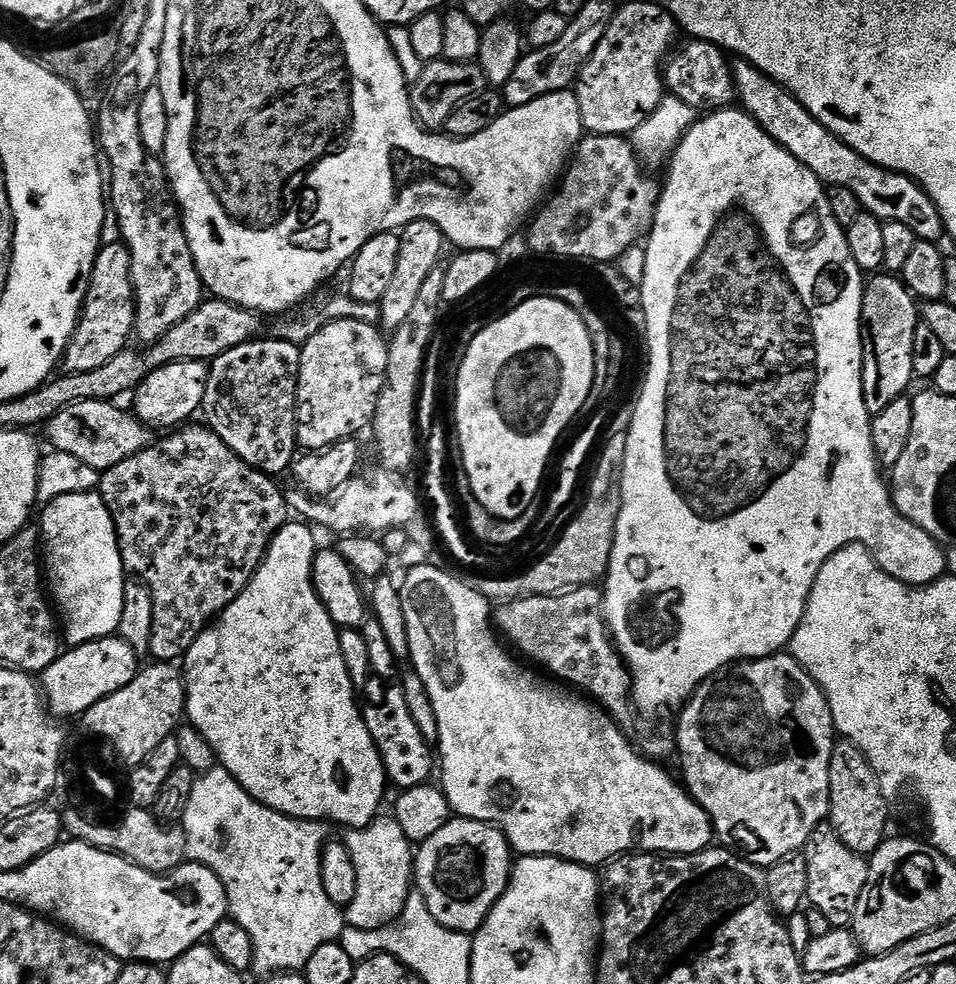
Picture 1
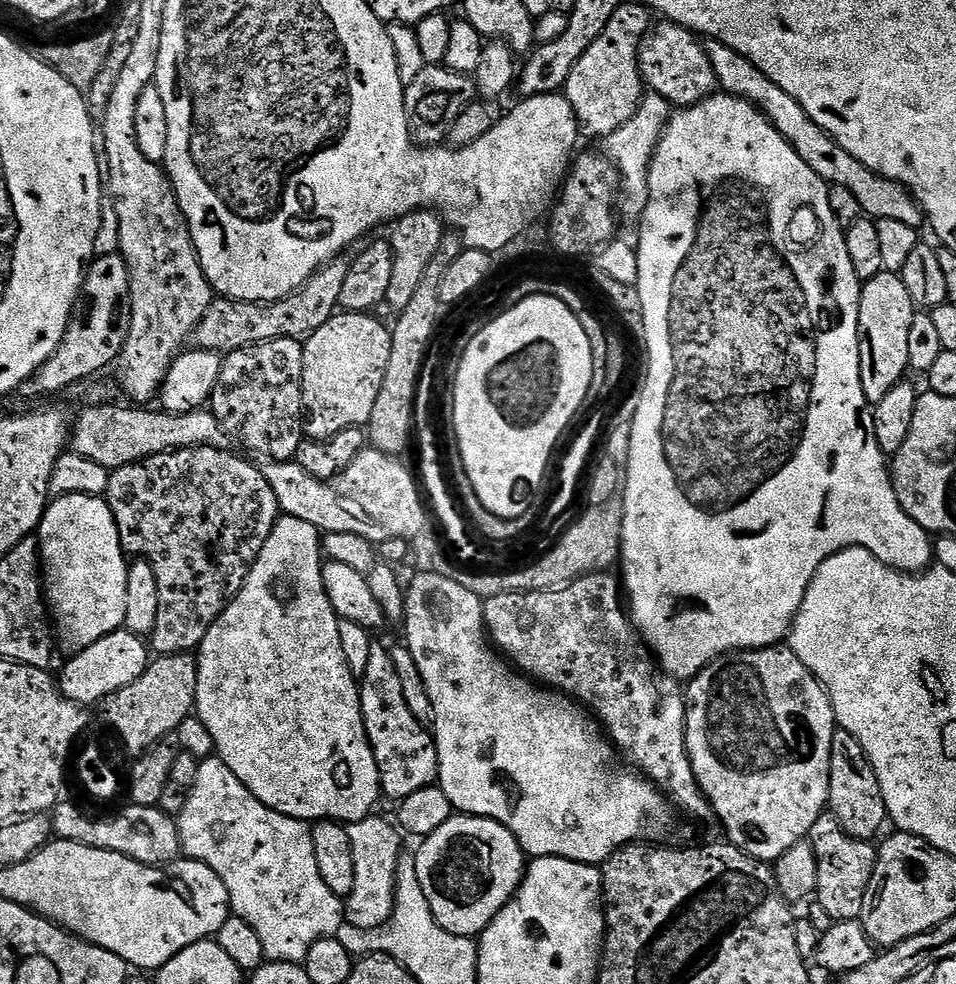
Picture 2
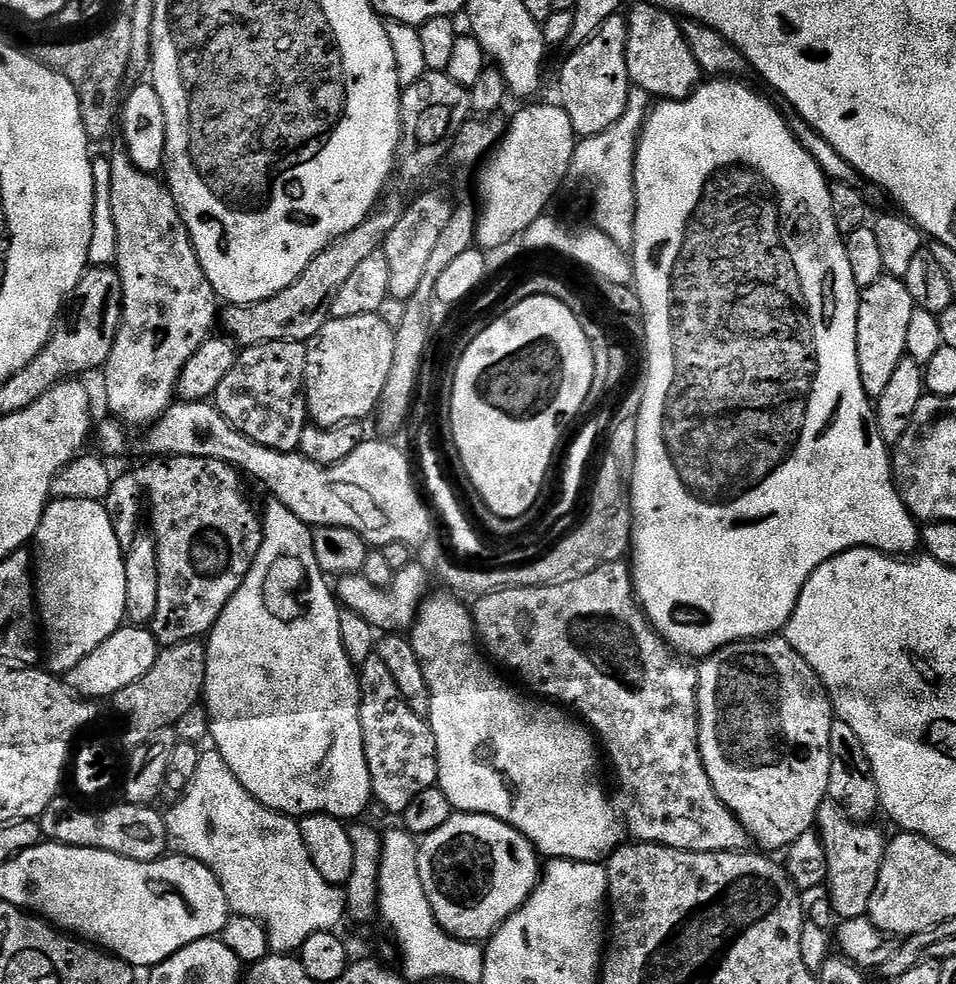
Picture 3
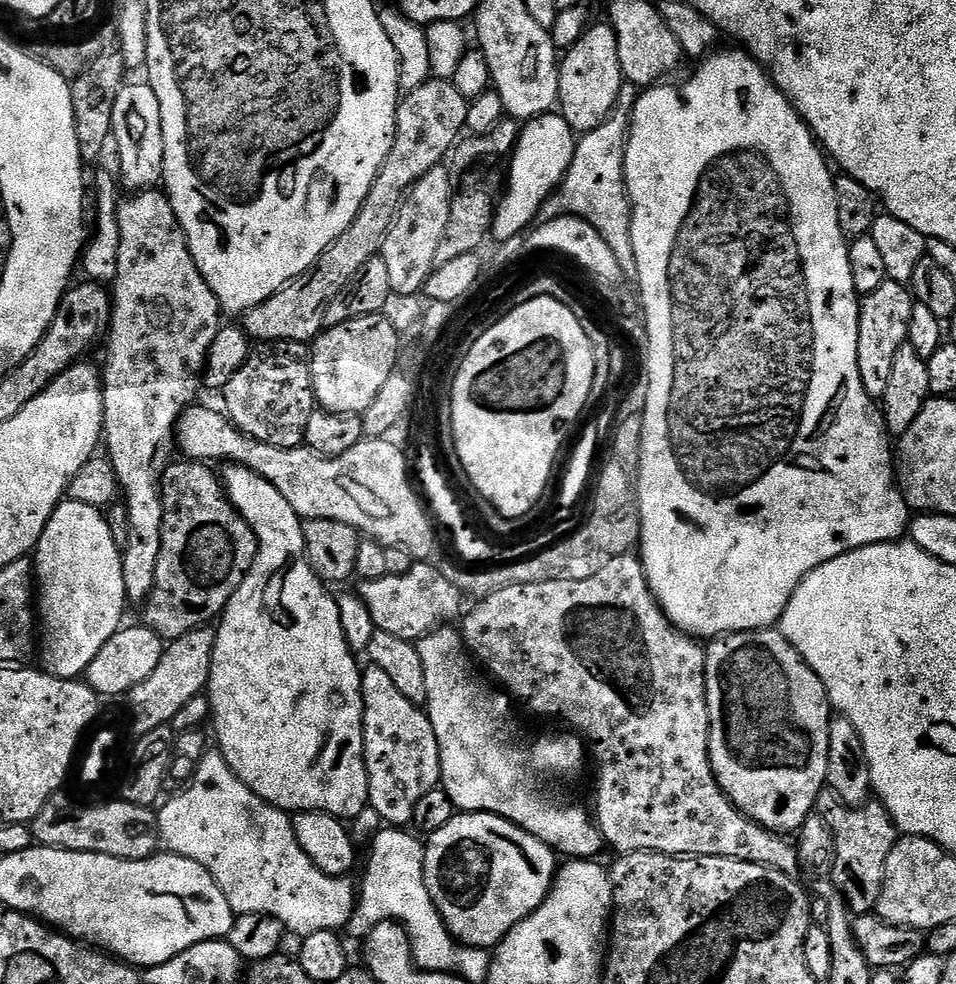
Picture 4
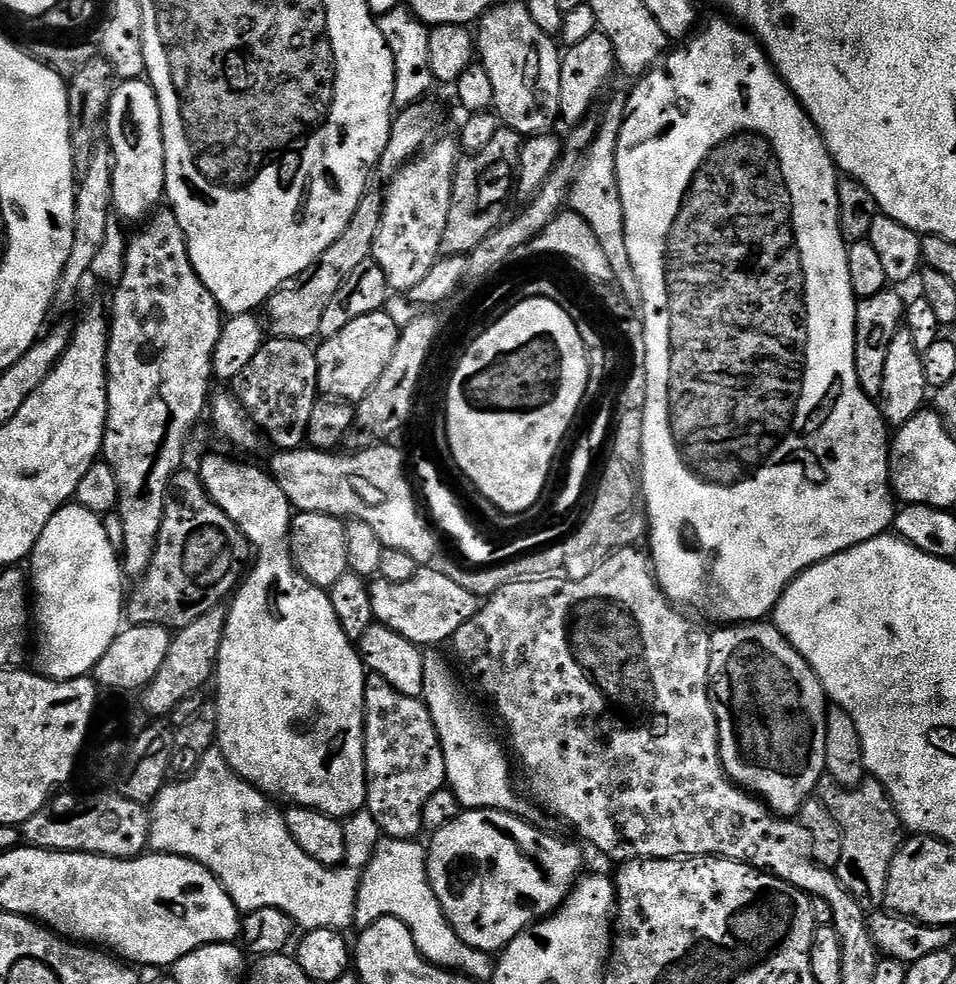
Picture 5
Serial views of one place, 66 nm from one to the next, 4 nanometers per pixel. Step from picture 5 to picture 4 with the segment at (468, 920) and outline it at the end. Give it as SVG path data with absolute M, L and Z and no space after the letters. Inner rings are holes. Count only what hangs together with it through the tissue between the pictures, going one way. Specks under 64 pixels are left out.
M460 812L442 830L431 833L424 845L426 890L430 890L430 898L452 931L452 937L472 948L492 950L502 943L511 928L542 906L557 871L558 856L549 844L489 812Z

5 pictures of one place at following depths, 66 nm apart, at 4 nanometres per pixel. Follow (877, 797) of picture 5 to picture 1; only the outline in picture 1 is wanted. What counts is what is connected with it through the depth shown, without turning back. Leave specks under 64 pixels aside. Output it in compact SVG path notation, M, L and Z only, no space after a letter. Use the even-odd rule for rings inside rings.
M831 823L819 824L804 843L802 855L806 862L807 903L816 908L834 928L847 928L854 918L858 898L862 898L862 886L866 886L869 861L859 856L832 829Z

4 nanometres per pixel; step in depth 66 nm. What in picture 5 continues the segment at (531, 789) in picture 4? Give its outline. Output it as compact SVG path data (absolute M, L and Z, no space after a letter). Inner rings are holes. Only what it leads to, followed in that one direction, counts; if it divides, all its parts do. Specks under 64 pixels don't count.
M429 651L424 658L424 696L428 707L434 710L438 738L444 747L447 787L458 798L461 809L492 808L495 812L511 812L513 816L529 822L539 821L541 809L531 799L520 797L512 785L513 765L501 737L499 740L492 733L491 722L480 713L471 694L460 685L452 669L453 661L436 652L439 651Z

